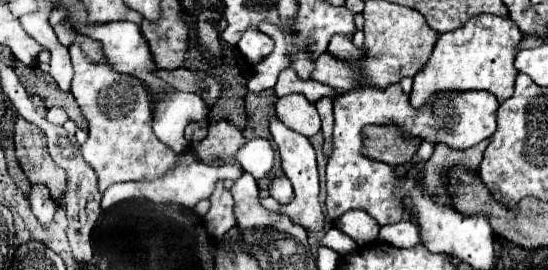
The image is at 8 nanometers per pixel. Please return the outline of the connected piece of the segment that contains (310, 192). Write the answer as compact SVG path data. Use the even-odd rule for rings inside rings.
M272 118L270 120L270 132L274 136L274 142L278 146L278 152L280 152L280 158L282 158L282 170L284 174L290 178L292 182L292 188L294 188L294 194L296 194L296 200L286 205L278 204L271 196L265 199L261 199L261 204L268 210L272 210L278 213L290 214L294 220L298 220L304 228L310 228L312 234L318 234L324 230L326 226L326 218L322 214L322 208L320 208L320 202L318 202L318 192L320 192L320 186L318 186L318 168L316 168L316 152L310 144L310 140L294 130L290 130L288 126L284 126L278 118Z

